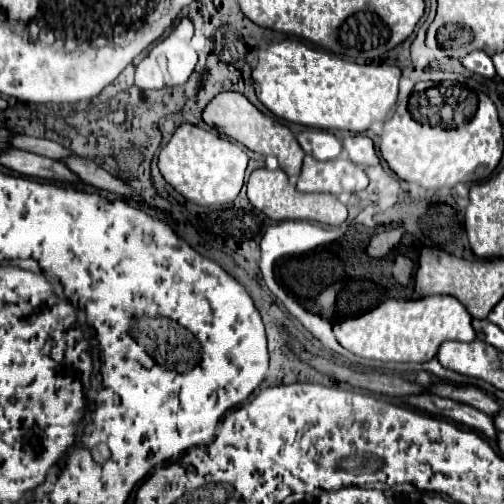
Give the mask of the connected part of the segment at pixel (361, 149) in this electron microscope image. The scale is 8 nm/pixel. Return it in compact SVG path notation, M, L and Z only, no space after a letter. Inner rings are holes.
M363 134L349 136L343 140L343 148L347 150L349 158L355 164L363 164L363 166L377 166L379 164L373 140L369 136L363 136Z

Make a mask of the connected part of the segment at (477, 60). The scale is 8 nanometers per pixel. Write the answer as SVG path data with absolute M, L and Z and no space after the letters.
M473 50L469 52L463 60L463 66L469 70L469 72L475 72L483 78L493 78L495 76L495 66L491 62L491 56L485 54L483 50Z

